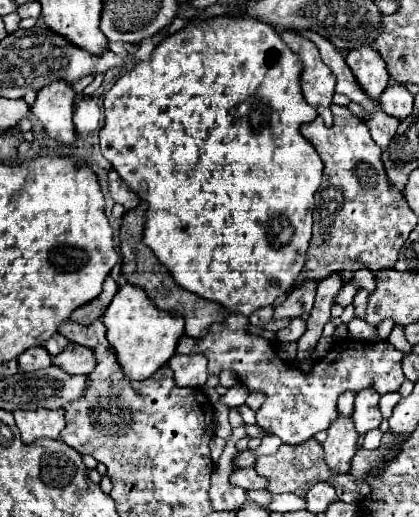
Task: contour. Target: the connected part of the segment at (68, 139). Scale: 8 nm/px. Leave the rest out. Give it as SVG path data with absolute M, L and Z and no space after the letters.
M56 81L38 91L38 99L32 105L32 113L44 125L48 137L60 145L72 145L76 141L76 131L72 123L76 93L68 83Z

